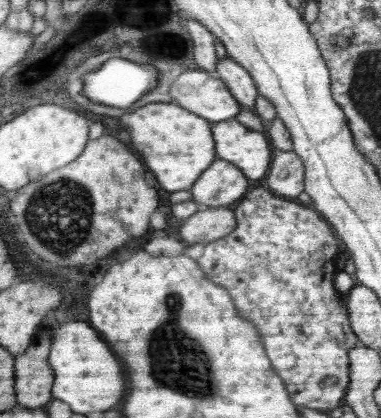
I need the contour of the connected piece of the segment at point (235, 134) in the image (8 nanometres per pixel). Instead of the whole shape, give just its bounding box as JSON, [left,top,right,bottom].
[212,118,271,179]

